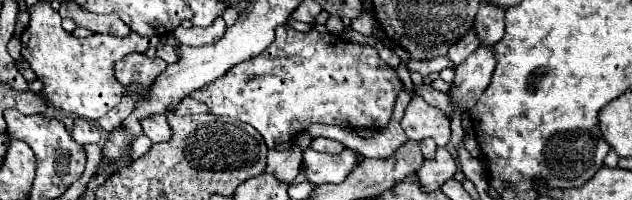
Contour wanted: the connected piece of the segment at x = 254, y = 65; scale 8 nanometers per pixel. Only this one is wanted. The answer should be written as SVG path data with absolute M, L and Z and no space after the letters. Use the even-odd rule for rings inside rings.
M282 24L282 26L276 28L276 40L274 40L260 56L236 64L232 70L228 70L228 74L224 74L224 76L218 78L216 82L204 86L204 90L196 90L196 92L190 94L190 96L196 98L196 100L200 100L200 102L204 102L204 104L208 104L208 110L210 110L212 114L216 114L216 116L230 116L230 118L236 118L236 120L240 120L240 122L252 124L252 126L264 136L266 146L268 146L268 148L276 148L278 144L282 144L282 142L286 142L286 140L292 140L294 134L298 134L300 130L306 130L306 128L308 128L310 124L314 124L314 122L320 122L320 124L334 124L334 126L354 128L354 130L356 130L356 128L374 128L374 130L382 130L382 128L388 124L388 120L392 118L394 100L396 100L398 92L400 92L400 80L398 80L396 72L378 56L376 48L366 46L366 44L354 44L354 42L344 40L342 36L330 34L330 32L324 32L324 34L320 34L318 30L296 32L296 30L292 30L288 24Z

